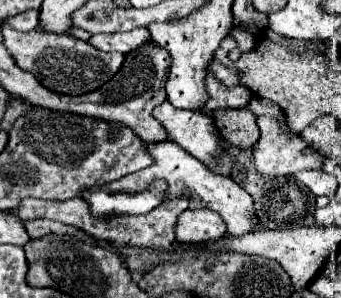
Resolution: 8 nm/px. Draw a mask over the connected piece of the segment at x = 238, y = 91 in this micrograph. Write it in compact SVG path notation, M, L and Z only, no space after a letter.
M207 76L205 84L209 90L209 104L205 104L207 112L213 112L217 108L243 108L251 98L251 92L245 90L243 86L225 88L213 76Z

